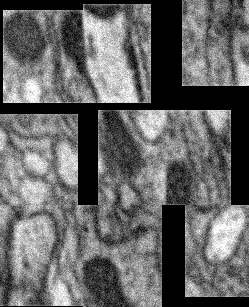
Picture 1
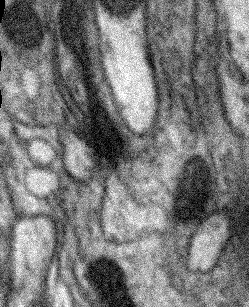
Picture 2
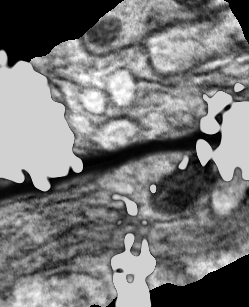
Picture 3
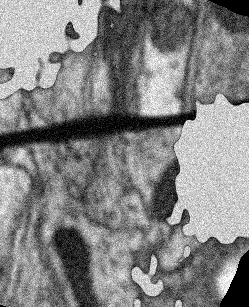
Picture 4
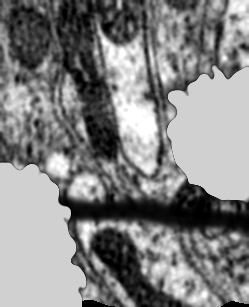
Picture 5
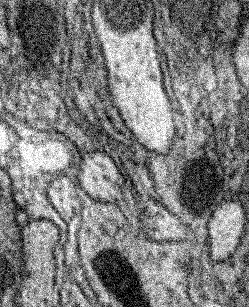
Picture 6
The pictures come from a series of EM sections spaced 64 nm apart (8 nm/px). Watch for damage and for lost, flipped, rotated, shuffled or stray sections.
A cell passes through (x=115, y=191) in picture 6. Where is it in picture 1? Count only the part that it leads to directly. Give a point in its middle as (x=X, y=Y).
(x=71, y=165)

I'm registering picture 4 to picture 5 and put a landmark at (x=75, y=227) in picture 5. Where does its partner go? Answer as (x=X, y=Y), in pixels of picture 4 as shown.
(x=41, y=216)

